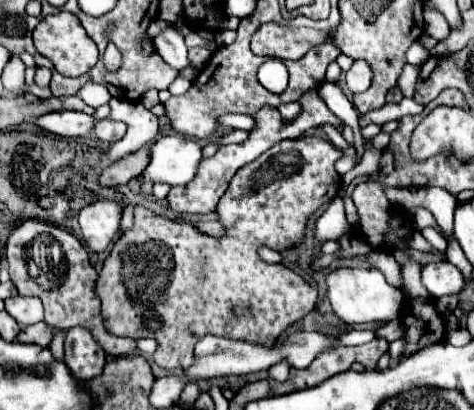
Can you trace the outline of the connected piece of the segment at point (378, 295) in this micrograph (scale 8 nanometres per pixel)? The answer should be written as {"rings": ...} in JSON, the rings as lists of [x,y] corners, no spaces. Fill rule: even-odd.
{"rings":[[[338,267],[328,275],[328,299],[334,313],[344,323],[370,323],[370,321],[392,321],[402,315],[402,305],[406,301],[404,293],[386,283],[384,275],[376,269],[348,269]]]}

